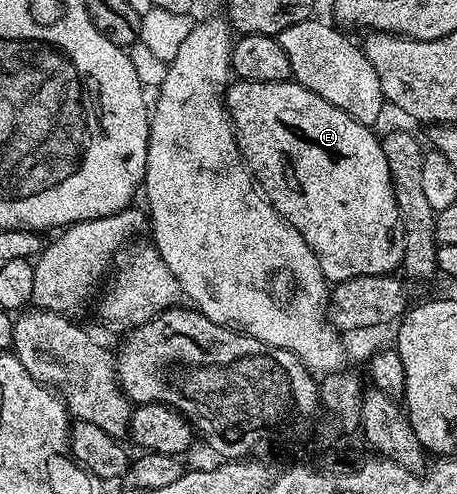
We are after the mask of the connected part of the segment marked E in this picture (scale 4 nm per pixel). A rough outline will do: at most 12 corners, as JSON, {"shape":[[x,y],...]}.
{"shape":[[239,79],[239,154],[332,284],[400,270],[383,144]]}

